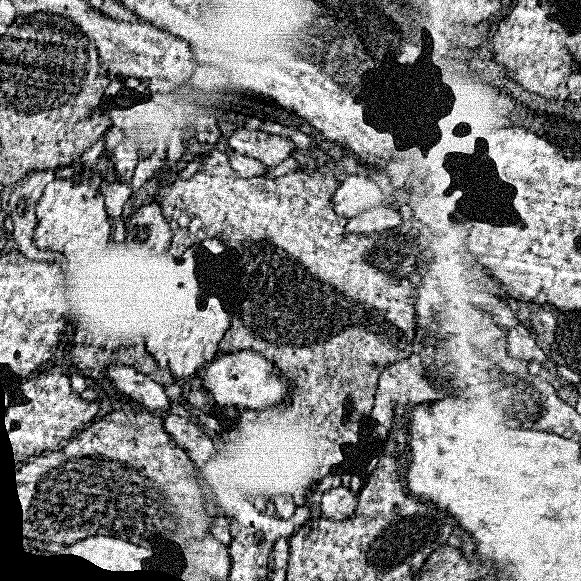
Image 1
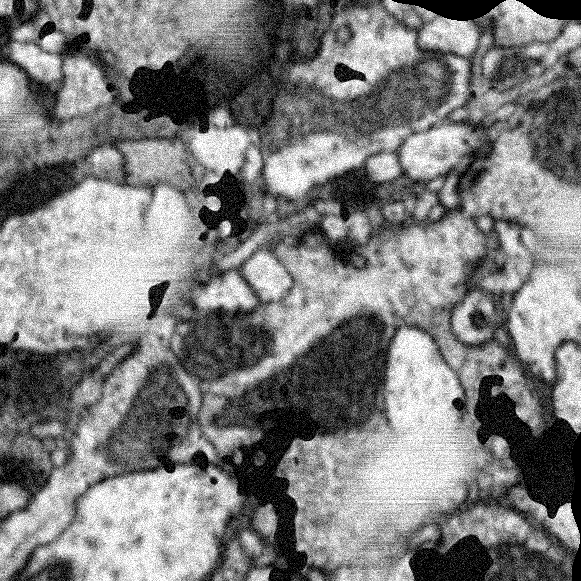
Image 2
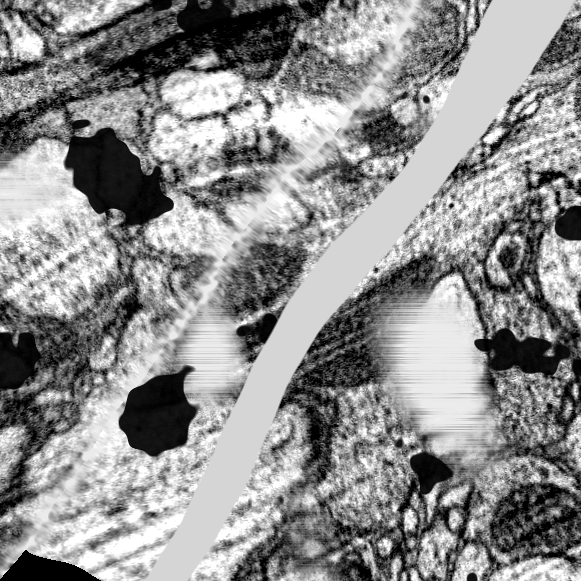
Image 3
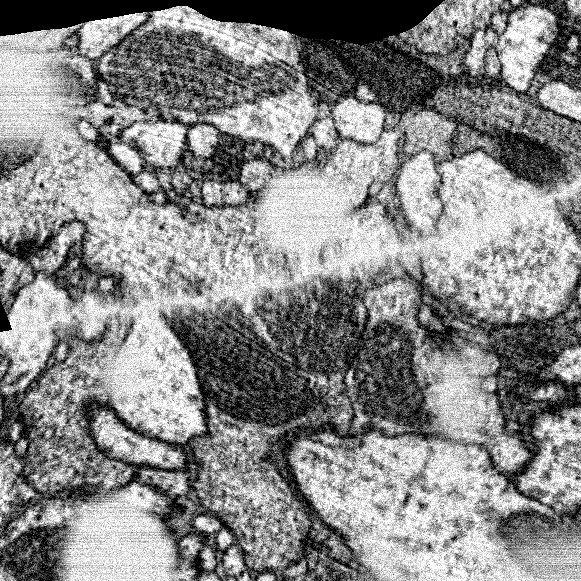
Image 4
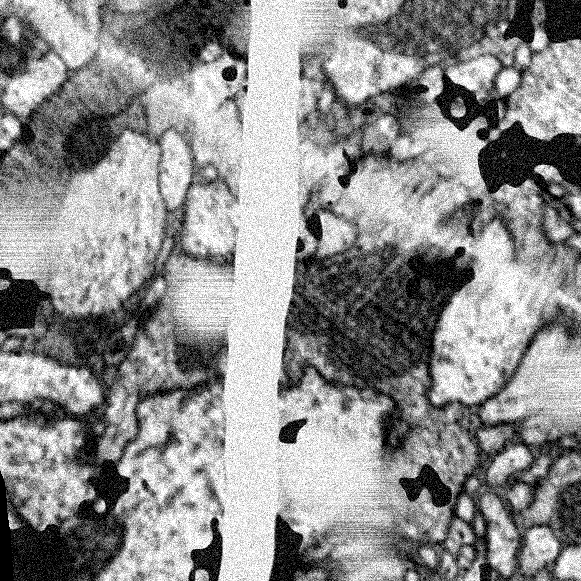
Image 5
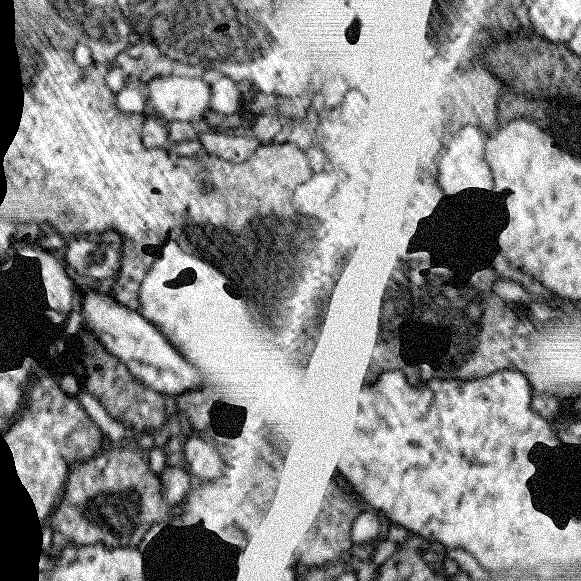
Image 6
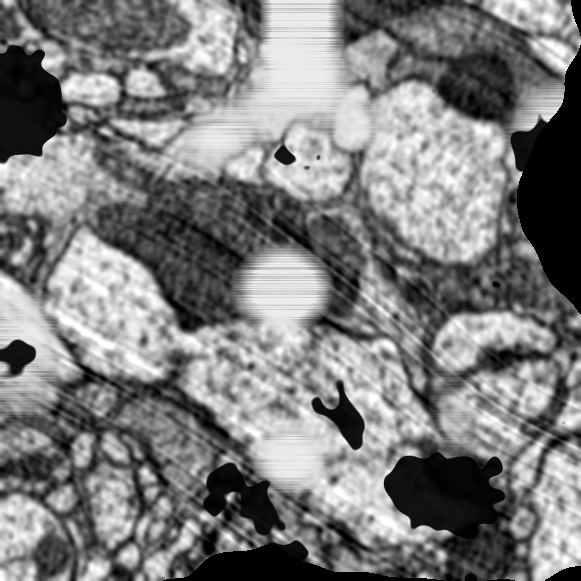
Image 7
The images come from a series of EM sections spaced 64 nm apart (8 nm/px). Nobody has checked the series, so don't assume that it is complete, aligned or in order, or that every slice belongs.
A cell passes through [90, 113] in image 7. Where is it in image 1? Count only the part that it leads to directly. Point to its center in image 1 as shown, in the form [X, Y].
[205, 129]

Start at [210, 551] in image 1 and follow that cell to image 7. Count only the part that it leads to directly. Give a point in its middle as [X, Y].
[63, 500]

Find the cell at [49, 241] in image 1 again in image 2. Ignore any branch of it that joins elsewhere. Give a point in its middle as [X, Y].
[548, 311]

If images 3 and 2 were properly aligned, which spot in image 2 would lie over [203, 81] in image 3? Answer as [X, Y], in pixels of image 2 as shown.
[223, 138]

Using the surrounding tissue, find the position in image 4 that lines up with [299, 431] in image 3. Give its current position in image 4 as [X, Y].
[320, 469]

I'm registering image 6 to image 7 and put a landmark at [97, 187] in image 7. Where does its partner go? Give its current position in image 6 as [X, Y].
[183, 204]

